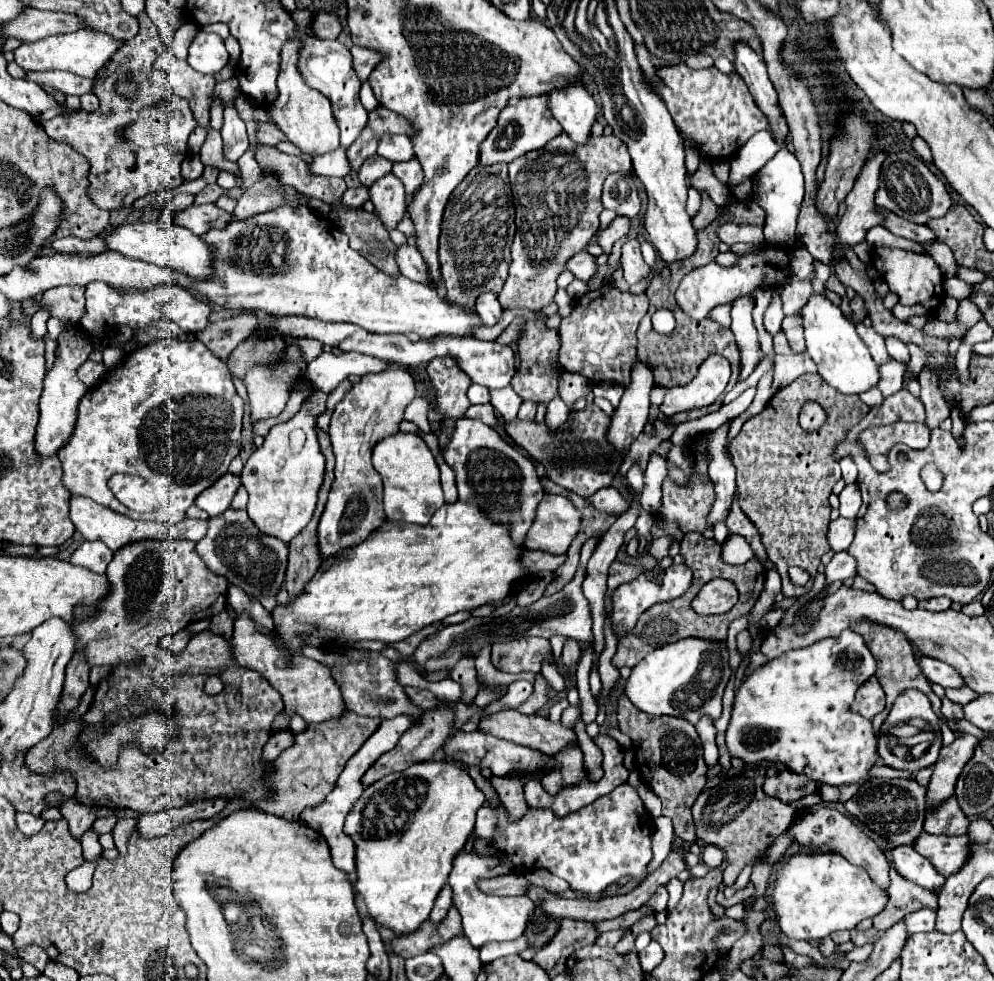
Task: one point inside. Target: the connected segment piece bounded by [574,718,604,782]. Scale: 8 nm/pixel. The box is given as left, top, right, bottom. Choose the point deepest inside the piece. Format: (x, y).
(592, 756)

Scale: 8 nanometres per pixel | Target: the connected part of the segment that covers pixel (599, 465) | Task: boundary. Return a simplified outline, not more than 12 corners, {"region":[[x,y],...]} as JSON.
{"region":[[596,404],[558,430],[504,422],[506,434],[582,498],[610,486],[624,460]]}

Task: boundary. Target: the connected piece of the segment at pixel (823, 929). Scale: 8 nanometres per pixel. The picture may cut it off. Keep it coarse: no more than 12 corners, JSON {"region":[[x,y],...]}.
{"region":[[838,852],[786,854],[770,894],[790,940],[880,914],[866,870]]}

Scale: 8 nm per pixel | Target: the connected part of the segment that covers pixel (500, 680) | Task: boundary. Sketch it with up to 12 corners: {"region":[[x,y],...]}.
{"region":[[491,645],[476,656],[478,682],[510,684],[518,674],[502,674],[492,666]]}

